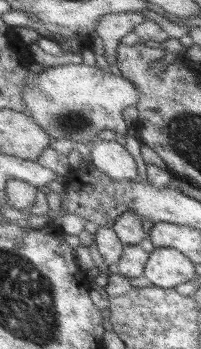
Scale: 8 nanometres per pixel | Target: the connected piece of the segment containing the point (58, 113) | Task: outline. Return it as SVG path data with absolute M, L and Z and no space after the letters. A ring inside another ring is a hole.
M89 59L79 64L68 63L67 65L45 67L36 74L36 77L29 80L29 86L25 90L25 100L30 108L30 115L45 128L46 132L49 132L50 139L54 141L68 139L73 145L75 143L93 144L104 130L126 135L131 123L122 117L122 114L124 110L137 106L138 97L137 87L134 86L131 79L122 74L116 76L104 71L100 67L96 67Z

